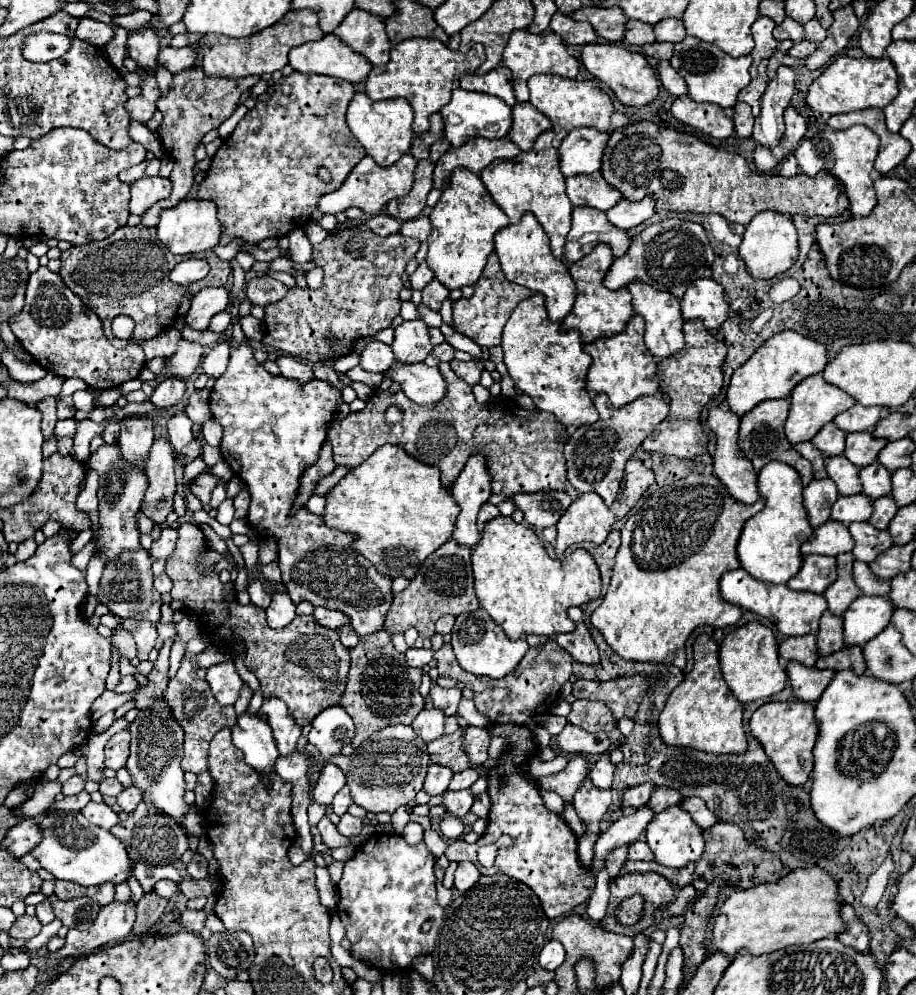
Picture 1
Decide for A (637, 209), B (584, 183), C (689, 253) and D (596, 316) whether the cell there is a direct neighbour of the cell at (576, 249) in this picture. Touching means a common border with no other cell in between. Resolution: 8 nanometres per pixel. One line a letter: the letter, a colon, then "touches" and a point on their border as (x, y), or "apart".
A: touches (613, 224)
B: touches (591, 207)
C: touches (626, 251)
D: touches (593, 248)

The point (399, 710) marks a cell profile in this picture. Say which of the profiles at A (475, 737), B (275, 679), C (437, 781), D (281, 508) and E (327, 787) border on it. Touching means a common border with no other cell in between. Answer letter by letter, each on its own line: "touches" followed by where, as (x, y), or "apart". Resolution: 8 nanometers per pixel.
A: apart
B: touches (347, 676)
C: apart
D: touches (372, 633)
E: apart

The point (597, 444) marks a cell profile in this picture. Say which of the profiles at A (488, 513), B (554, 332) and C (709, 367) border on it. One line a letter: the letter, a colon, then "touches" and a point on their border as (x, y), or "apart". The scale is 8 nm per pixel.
A: apart
B: touches (592, 423)
C: touches (662, 419)

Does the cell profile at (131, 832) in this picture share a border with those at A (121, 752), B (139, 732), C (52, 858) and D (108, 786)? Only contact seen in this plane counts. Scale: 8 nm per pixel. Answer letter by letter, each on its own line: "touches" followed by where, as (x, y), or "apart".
A: apart
B: touches (162, 811)
C: touches (123, 843)
D: apart

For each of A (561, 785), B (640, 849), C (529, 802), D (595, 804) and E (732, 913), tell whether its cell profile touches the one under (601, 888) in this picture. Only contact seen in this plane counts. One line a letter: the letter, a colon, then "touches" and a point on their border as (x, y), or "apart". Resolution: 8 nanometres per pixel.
A: apart
B: apart
C: touches (593, 888)
D: apart
E: apart

